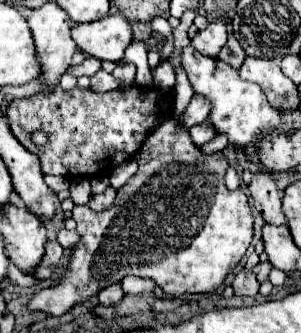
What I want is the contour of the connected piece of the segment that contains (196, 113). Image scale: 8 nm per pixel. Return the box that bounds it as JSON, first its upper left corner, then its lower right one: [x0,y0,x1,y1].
[182,94,210,128]

